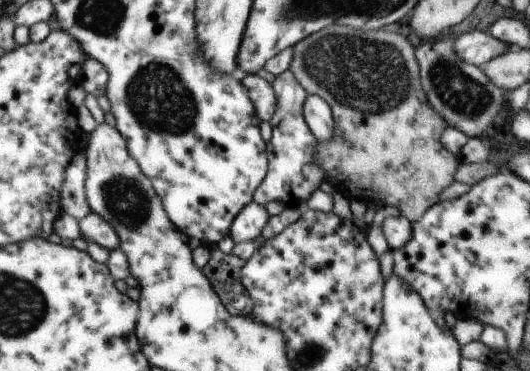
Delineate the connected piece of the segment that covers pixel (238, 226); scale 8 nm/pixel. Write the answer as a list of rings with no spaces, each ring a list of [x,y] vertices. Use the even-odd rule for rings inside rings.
[[[251,202],[247,209],[239,214],[238,220],[233,226],[231,238],[234,243],[255,241],[261,235],[269,217],[270,215],[264,210],[263,205]]]

